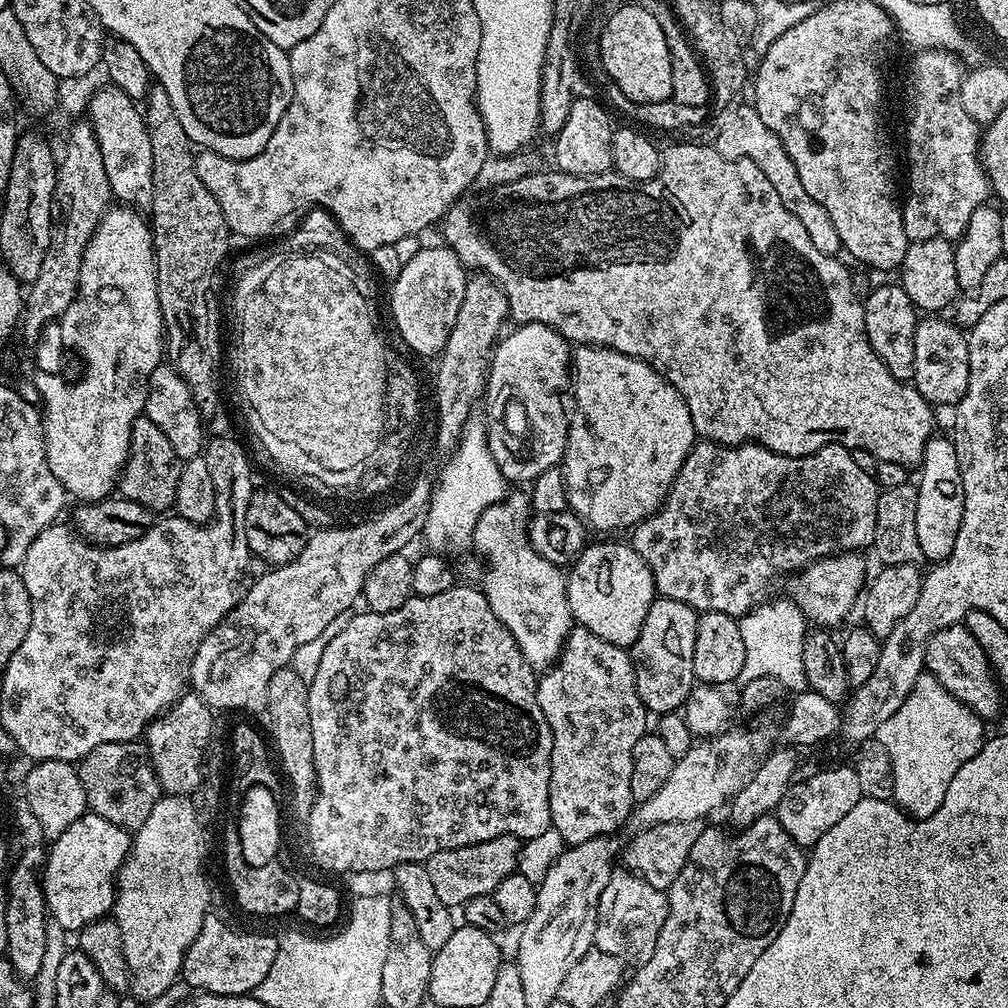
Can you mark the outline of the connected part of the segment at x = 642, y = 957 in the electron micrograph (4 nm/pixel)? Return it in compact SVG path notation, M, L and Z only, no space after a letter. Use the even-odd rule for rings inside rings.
M613 871L596 907L592 930L595 951L614 954L614 958L626 966L650 962L650 954L654 954L654 946L658 942L662 922L666 922L667 913L668 898L665 889L650 886L635 872Z

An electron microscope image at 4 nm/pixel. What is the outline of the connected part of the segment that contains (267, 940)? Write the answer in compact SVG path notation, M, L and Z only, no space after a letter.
M208 914L198 936L185 952L182 980L189 989L201 993L213 992L219 996L246 996L255 993L256 988L270 974L270 966L274 966L278 940L274 935L263 936L260 932L235 932L228 924L223 924L214 914Z

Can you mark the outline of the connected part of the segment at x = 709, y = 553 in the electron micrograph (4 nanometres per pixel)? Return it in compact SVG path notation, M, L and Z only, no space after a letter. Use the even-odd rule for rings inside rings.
M697 439L692 451L684 459L684 465L680 468L672 487L669 488L663 504L652 515L631 529L630 543L633 550L650 566L657 593L663 599L686 602L686 606L696 609L697 613L700 614L721 612L727 616L739 618L747 614L751 608L757 608L760 604L765 603L773 595L771 592L775 590L775 580L779 576L791 577L804 568L809 568L815 560L834 556L837 552L860 552L871 549L874 542L874 522L878 514L878 498L881 491L875 475L861 470L858 467L858 462L854 462L851 451L843 448L840 444L827 444L819 448L817 452L811 452L808 456L783 456L755 442L733 446L716 444L712 440Z

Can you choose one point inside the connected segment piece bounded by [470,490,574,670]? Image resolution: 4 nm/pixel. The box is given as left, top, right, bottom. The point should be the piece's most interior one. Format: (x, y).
(529, 596)

